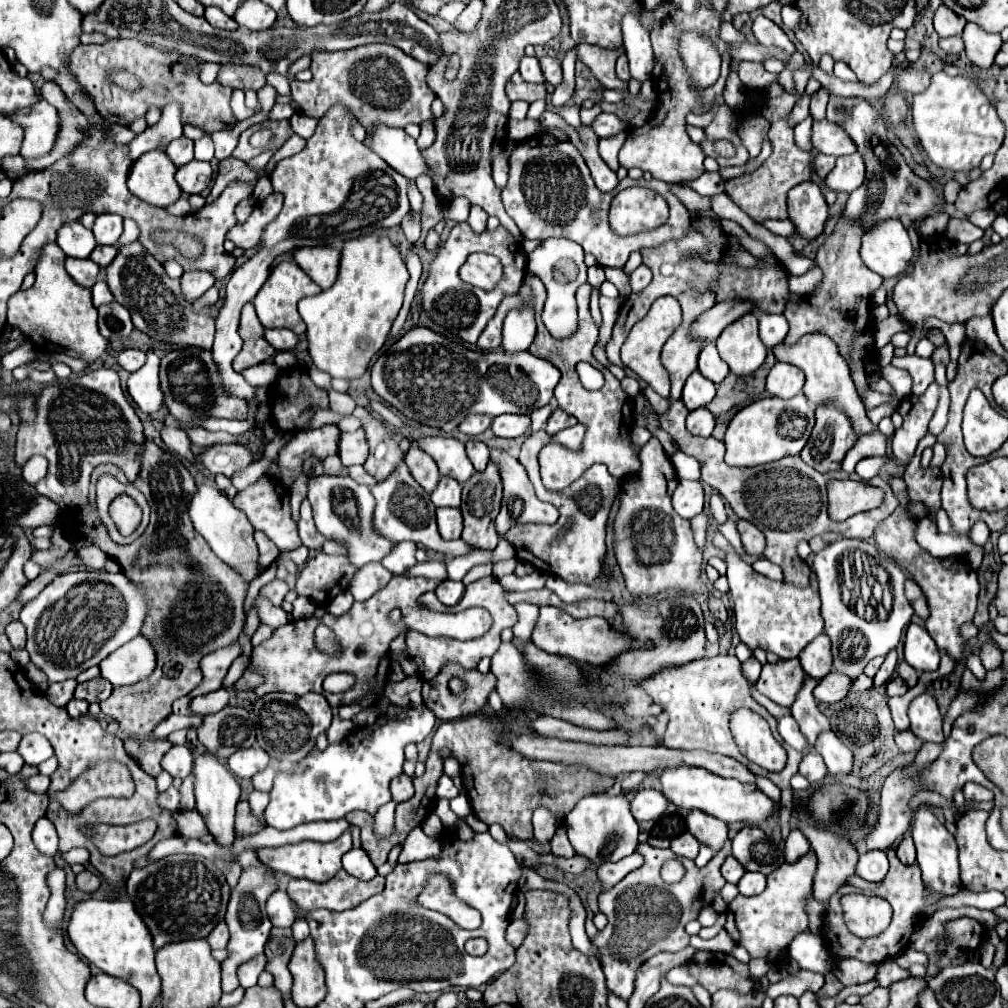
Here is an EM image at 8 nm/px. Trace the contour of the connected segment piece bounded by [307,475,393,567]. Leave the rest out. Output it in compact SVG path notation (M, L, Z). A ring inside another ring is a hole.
M321 475L321 477L309 477L307 487L309 487L307 499L311 501L311 507L313 507L313 519L315 519L317 531L323 533L327 539L341 541L349 551L347 557L349 557L351 565L363 567L371 561L381 561L391 551L393 545L387 539L383 539L381 535L377 535L371 527L371 515L373 515L375 499L373 499L367 485L361 485L361 483L353 481L351 477ZM355 497L363 497L363 507L359 505L359 509L357 509L357 505L355 505L355 509L339 511L339 505L343 505L345 501L349 505L349 503L353 503Z

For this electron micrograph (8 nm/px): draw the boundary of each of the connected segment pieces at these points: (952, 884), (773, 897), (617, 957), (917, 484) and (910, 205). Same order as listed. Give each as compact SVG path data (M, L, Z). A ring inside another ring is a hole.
M925 807L915 811L911 835L917 847L917 865L921 867L923 881L929 891L939 891L945 895L955 895L961 889L959 881L959 861L957 861L957 843L955 837L945 829L945 825Z
M809 851L795 863L783 863L779 869L767 875L767 889L763 893L755 897L737 895L727 907L727 923L725 923L727 933L735 937L733 941L743 949L747 949L753 959L761 957L767 961L775 961L787 949L791 935L807 929L805 897L811 893L815 871L817 871L817 855Z
M647 843L637 847L637 853L645 857L643 867L631 871L623 881L619 881L609 891L599 895L599 909L607 915L609 923L599 935L593 939L593 945L599 949L601 965L607 977L607 989L625 1001L633 993L635 971L643 961L661 953L661 951L681 951L689 945L685 925L691 919L699 917L703 907L709 907L715 895L727 883L721 875L723 861L731 855L731 847L723 847L705 867L697 869L691 859L681 857L681 865L685 867L685 875L679 883L665 883L661 879L661 867L673 859L671 849L657 849Z
M927 433L921 441L919 447L915 451L915 457L911 459L911 463L905 469L905 483L907 483L907 493L909 493L909 501L911 503L923 503L927 509L927 515L935 521L937 519L937 511L941 509L941 485L943 485L943 475L939 467L921 467L921 453L927 445L933 445L935 437L931 433Z
M831 97L827 105L827 121L839 123L849 133L867 165L867 177L863 185L849 195L849 201L841 213L843 219L857 221L867 231L883 219L899 219L907 215L911 221L919 221L927 217L927 213L933 209L933 187L907 167L899 149L889 141L883 119L865 99Z

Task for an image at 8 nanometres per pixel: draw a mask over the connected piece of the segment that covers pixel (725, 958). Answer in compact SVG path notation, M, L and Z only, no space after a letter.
M697 951L689 963L689 971L709 993L715 993L719 989L749 993L755 985L755 979L749 975L747 965L725 953Z

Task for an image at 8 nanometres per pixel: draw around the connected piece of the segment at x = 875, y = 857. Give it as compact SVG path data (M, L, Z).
M867 851L867 853L859 855L855 875L859 875L865 881L879 883L887 875L887 869L889 869L889 863L887 863L885 851Z

